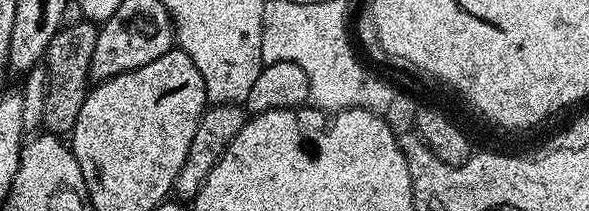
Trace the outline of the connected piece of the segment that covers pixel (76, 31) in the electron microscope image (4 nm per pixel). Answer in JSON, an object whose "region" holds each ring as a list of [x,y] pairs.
{"region":[[[87,19],[65,24],[50,39],[46,54],[48,90],[44,93],[44,126],[53,135],[71,134],[78,123],[78,111],[90,88],[90,59],[94,59],[94,43],[98,43],[98,28]]]}

